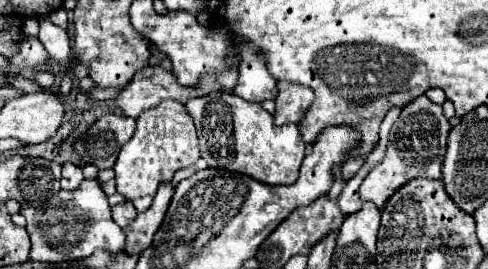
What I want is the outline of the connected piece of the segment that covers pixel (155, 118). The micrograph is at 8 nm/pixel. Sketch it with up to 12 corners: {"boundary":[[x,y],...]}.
{"boundary":[[182,103],[144,111],[114,165],[116,189],[156,195],[200,159]]}

